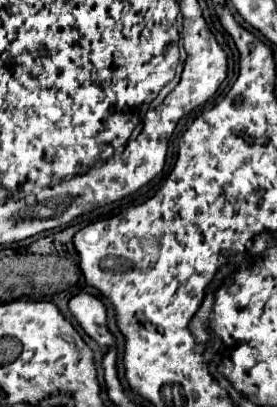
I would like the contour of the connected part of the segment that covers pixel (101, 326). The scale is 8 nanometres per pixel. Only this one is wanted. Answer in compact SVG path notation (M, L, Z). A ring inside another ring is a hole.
M89 293L75 295L69 301L69 311L75 315L79 325L85 329L89 337L93 337L99 345L113 345L115 337L107 327L107 309L99 297Z

